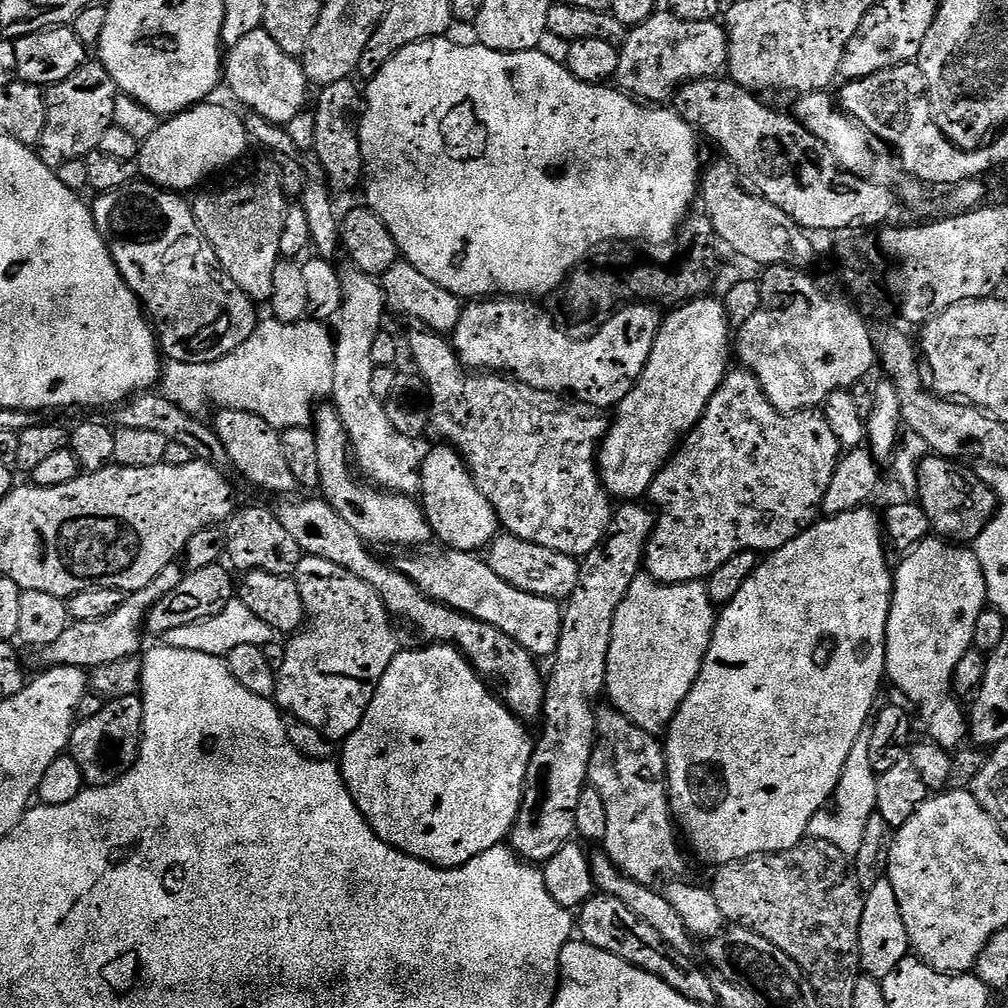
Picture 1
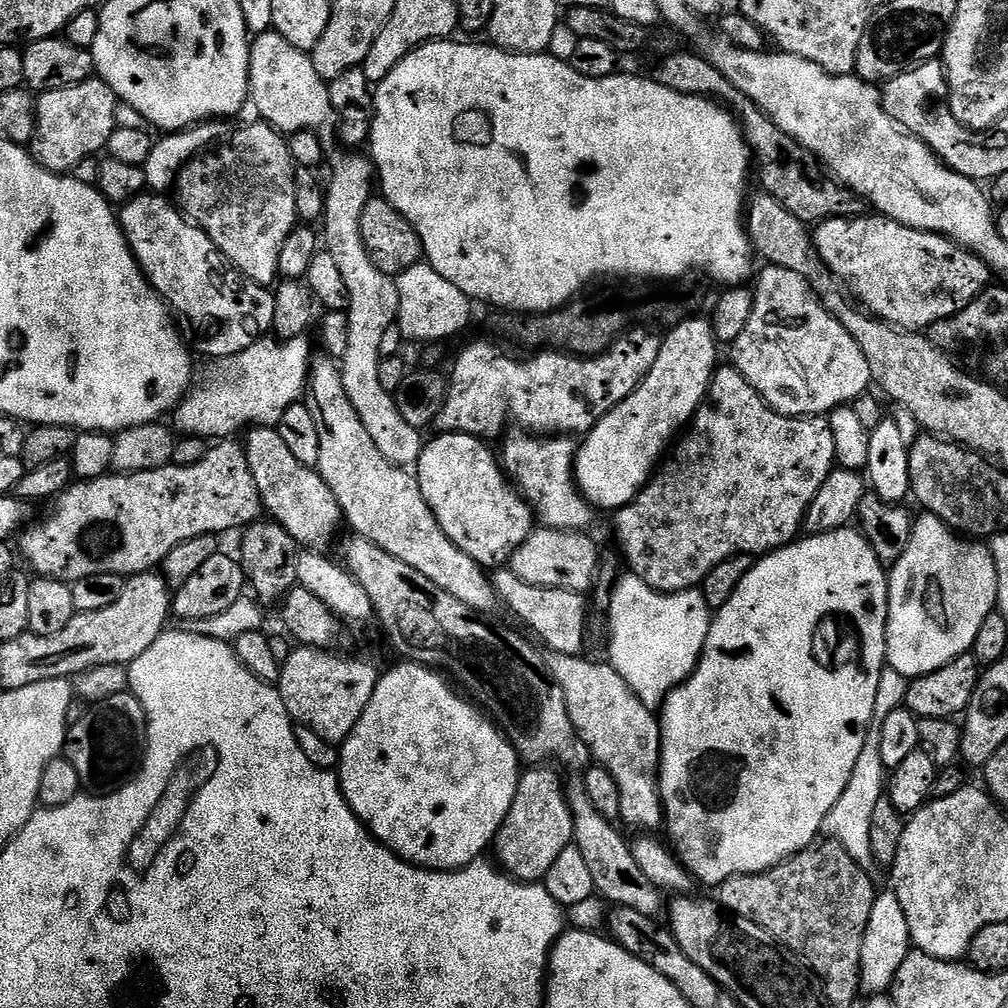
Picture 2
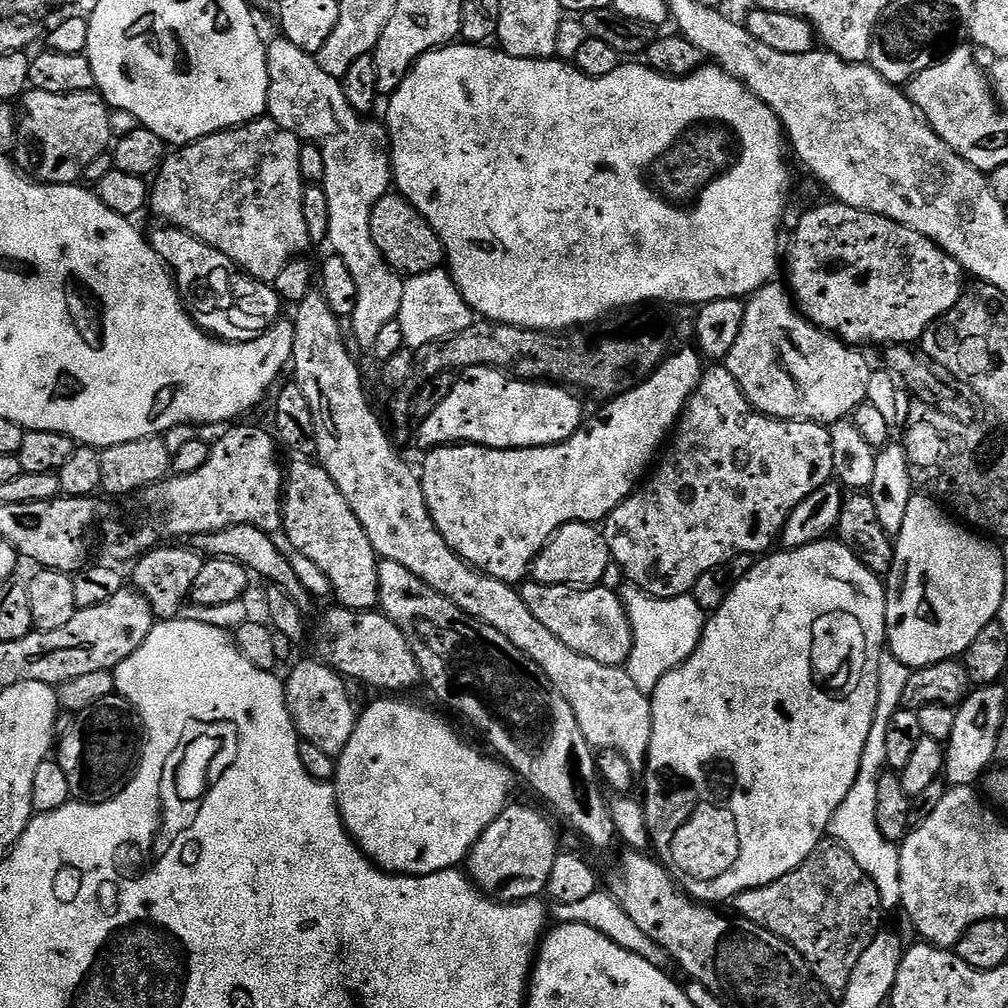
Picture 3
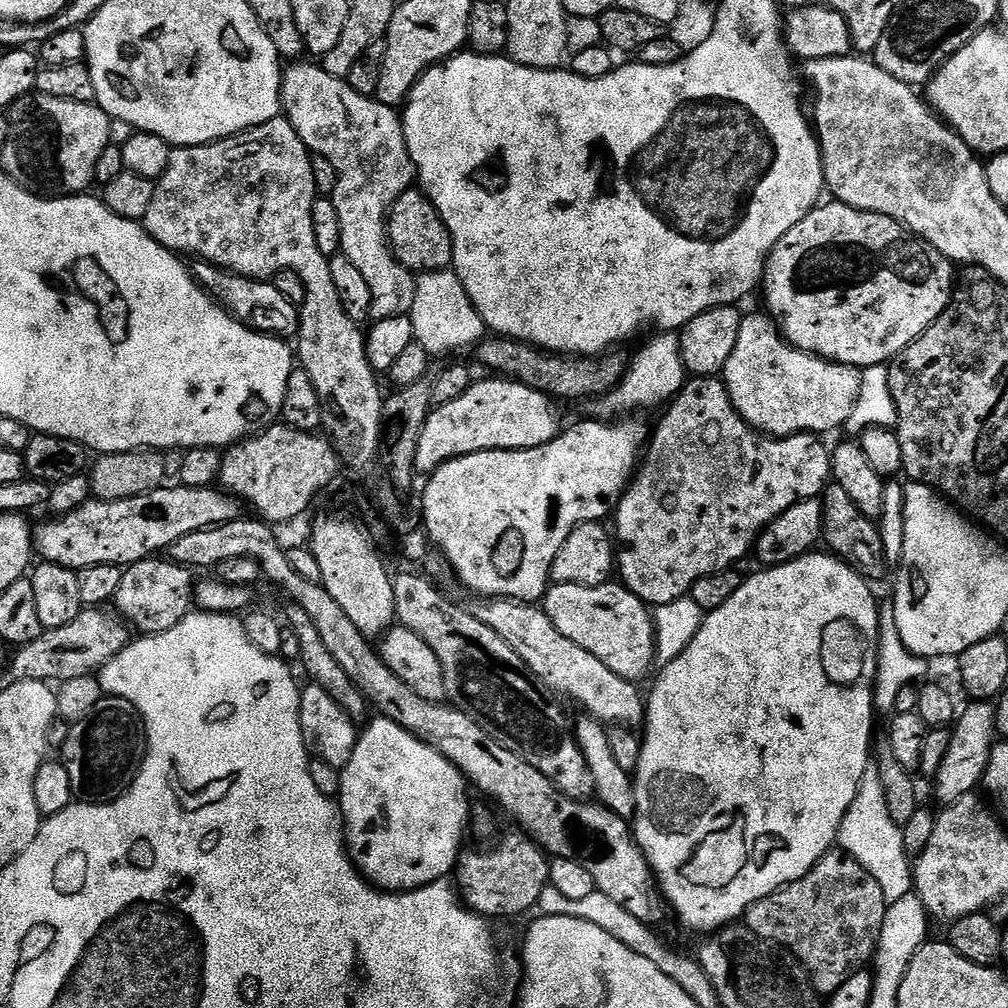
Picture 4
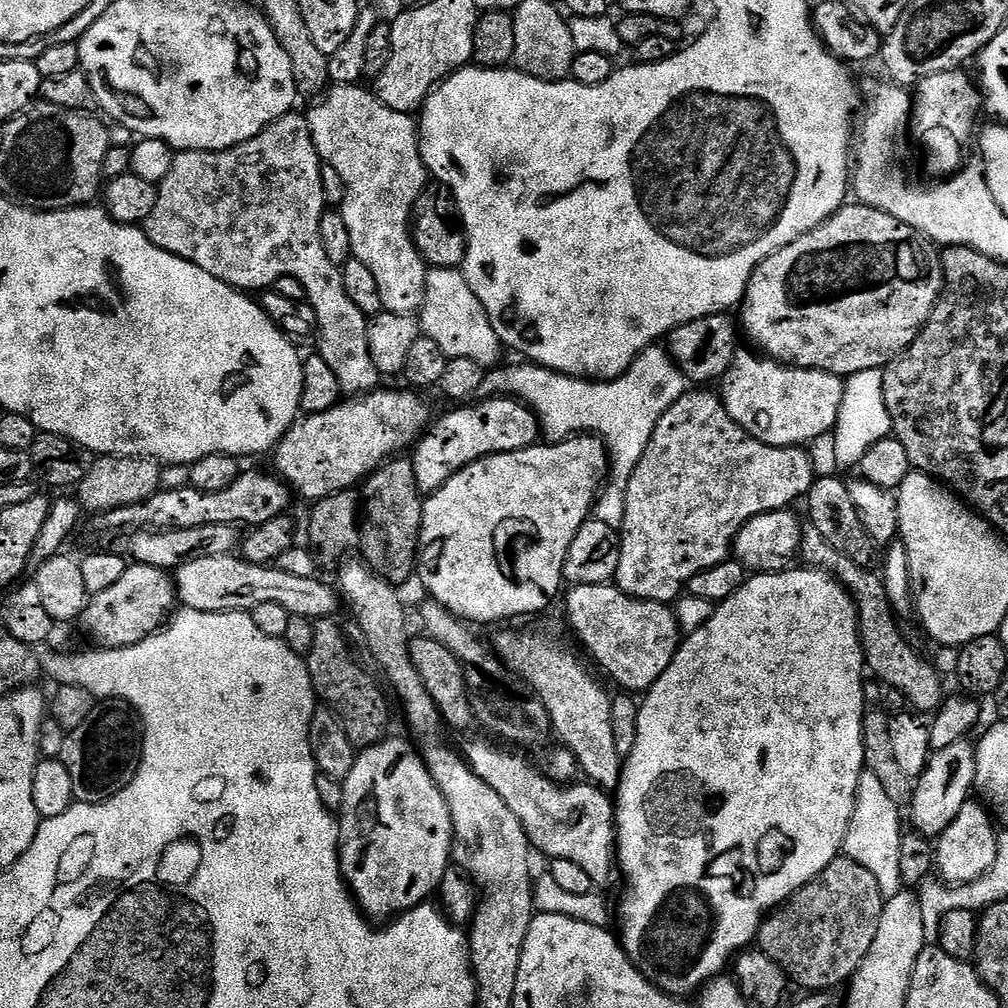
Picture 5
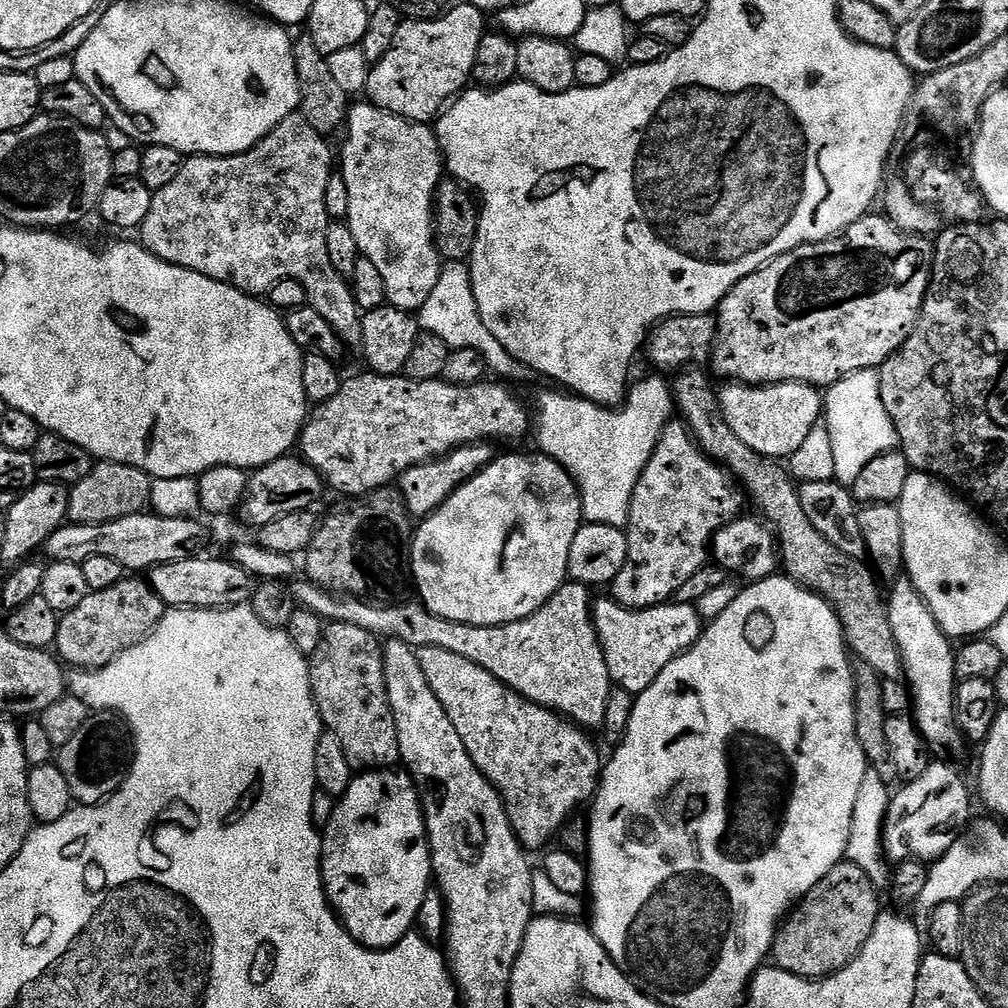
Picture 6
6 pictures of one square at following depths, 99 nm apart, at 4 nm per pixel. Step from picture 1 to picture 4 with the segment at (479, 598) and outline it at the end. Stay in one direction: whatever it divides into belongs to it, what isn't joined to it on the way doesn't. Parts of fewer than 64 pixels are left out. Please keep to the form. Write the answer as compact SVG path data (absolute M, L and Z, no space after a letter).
M620 582L598 586L552 584L544 594L542 607L550 622L558 626L558 634L566 634L570 642L578 642L582 650L590 650L598 662L610 666L618 678L633 682L647 674L656 660L656 626L649 605L639 600Z

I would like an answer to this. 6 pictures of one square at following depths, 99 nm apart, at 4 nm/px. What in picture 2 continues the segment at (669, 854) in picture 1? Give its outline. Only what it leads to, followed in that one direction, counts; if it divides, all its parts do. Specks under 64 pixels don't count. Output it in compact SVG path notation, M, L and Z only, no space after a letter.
M551 650L543 653L544 665L566 698L570 722L577 737L587 746L591 759L597 760L616 783L620 816L632 828L648 834L664 824L660 803L660 721L632 693L630 686L612 669L611 663L595 664L583 655L567 656Z

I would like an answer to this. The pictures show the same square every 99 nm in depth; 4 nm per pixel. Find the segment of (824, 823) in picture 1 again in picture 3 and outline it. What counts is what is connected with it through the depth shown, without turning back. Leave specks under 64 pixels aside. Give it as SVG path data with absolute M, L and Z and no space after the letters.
M891 654L881 656L878 662L878 706L874 714L874 722L870 726L870 738L866 738L866 750L862 750L862 766L858 770L858 778L854 786L850 786L850 794L842 798L842 806L834 810L834 818L830 822L828 832L831 839L836 840L866 870L866 874L878 886L878 898L881 909L899 909L901 907L902 885L899 881L900 849L882 834L878 826L878 782L888 768L886 758L886 738L892 725L894 714L901 711L902 694L909 684L913 669L907 668L898 658Z

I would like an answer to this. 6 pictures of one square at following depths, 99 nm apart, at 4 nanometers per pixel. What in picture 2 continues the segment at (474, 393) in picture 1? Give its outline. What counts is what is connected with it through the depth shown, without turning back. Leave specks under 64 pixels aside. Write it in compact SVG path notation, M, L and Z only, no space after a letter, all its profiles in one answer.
M523 430L513 433L503 437L504 449L499 449L498 459L516 491L528 501L535 519L543 527L563 532L591 529L594 509L576 487L577 441L564 434L529 434Z

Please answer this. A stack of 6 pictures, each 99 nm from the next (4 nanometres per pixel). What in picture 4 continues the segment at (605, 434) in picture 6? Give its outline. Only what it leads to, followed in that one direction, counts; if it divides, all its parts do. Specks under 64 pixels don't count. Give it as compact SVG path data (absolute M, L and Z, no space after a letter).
M672 330L661 331L636 357L631 357L628 371L624 373L618 387L599 401L599 415L604 418L616 418L621 414L635 413L632 412L635 408L652 408L660 403L663 405L671 401L673 396L677 396L685 383L686 373L680 357L680 337Z

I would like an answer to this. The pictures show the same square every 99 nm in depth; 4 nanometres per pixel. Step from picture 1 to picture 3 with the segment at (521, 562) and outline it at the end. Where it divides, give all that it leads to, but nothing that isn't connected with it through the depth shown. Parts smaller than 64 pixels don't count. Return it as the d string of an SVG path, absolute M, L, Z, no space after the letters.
M567 524L553 534L542 551L536 555L530 573L531 579L538 584L568 586L574 589L590 588L601 583L608 572L608 564L613 563L612 555L603 531L596 524Z

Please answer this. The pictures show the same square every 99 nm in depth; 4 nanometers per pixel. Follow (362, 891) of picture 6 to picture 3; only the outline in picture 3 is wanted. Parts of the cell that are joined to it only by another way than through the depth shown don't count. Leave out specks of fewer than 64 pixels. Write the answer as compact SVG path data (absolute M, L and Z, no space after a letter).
M408 698L376 699L359 713L354 734L336 761L336 801L348 835L376 867L393 874L429 876L463 865L472 844L513 799L512 769L499 759L487 760L438 713L404 700Z

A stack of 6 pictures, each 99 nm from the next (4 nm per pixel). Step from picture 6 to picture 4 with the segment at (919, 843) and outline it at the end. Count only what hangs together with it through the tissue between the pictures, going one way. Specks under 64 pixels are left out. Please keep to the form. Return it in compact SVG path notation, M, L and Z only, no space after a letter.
M972 702L969 705L965 712L963 709L959 713L951 729L950 750L946 750L946 758L934 777L936 796L944 806L955 803L968 793L975 793L981 787L984 768L990 762L990 754L998 740L995 707L988 702Z

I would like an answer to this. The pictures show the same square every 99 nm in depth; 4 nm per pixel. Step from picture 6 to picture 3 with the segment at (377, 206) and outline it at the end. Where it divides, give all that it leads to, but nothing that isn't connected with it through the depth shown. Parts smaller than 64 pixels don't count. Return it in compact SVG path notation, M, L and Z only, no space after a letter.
M283 36L267 45L268 70L268 111L267 115L280 128L285 128L290 134L299 136L301 141L317 144L322 150L322 158L326 158L326 174L323 190L326 202L330 202L330 230L327 243L332 244L331 251L346 262L350 274L354 274L354 284L358 286L358 306L350 318L352 332L356 340L366 350L372 350L375 339L392 320L397 319L402 306L402 296L405 281L401 273L396 272L384 261L384 256L378 250L374 238L370 234L370 216L374 206L384 196L389 195L393 187L392 154L383 123L375 124L372 118L362 118L354 106L347 101L341 81L335 76L326 74L318 65L313 53L298 49Z

